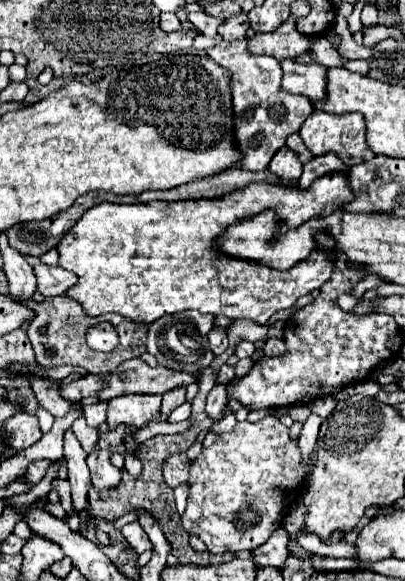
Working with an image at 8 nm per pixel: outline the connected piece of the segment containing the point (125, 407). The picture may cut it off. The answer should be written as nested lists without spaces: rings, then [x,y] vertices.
[[[128,394],[108,402],[108,426],[130,424],[142,428],[160,410],[160,394]]]

